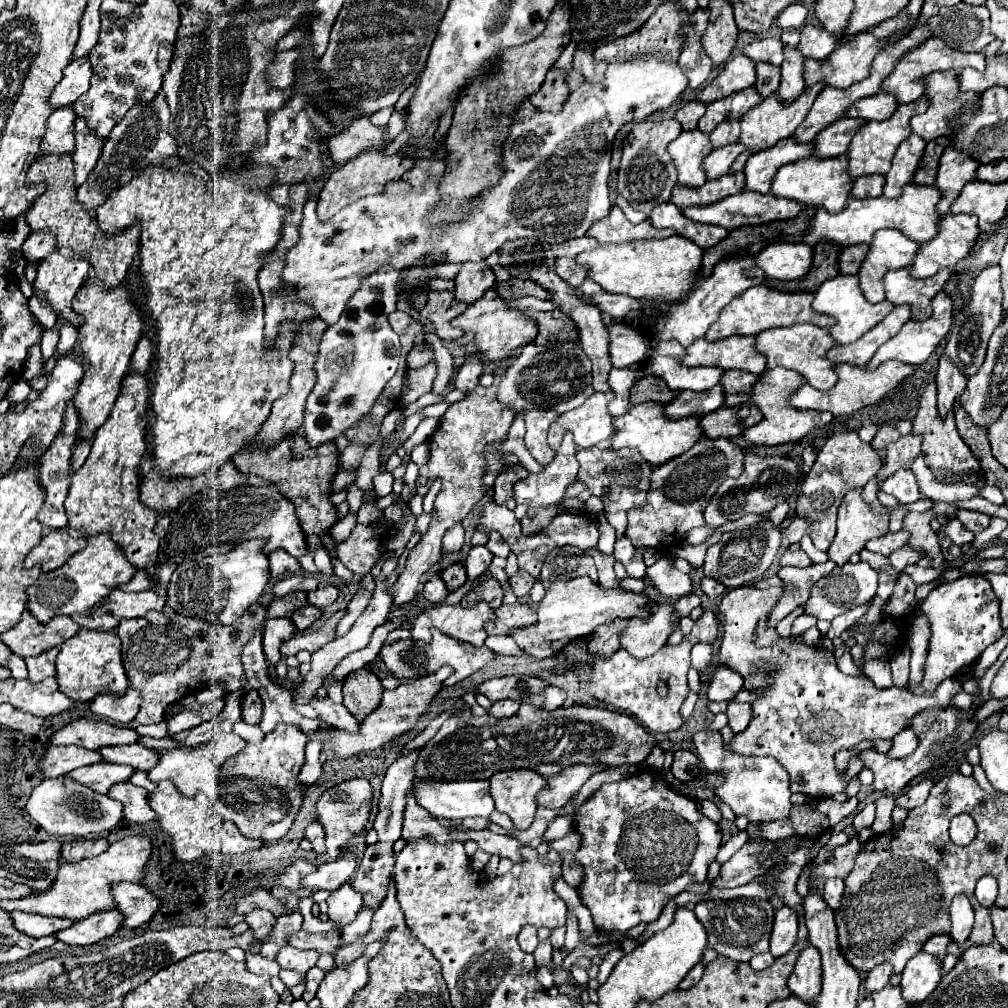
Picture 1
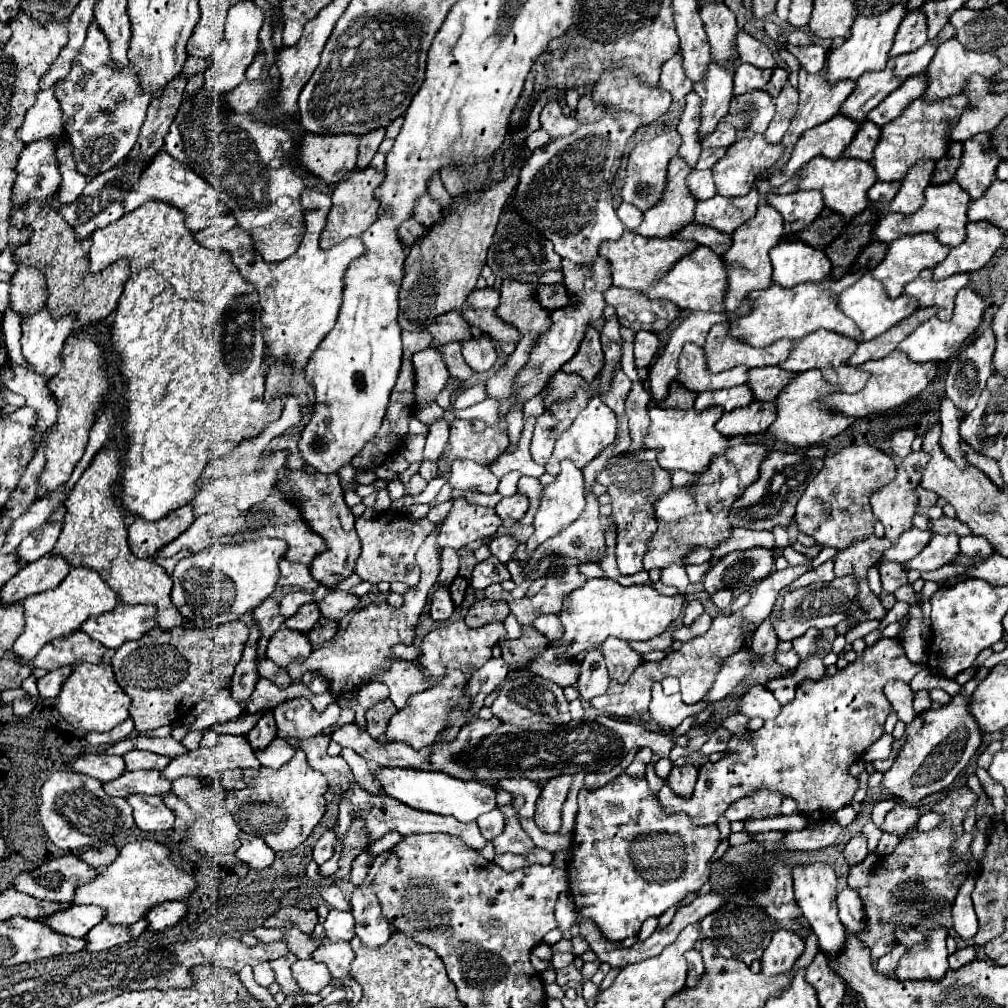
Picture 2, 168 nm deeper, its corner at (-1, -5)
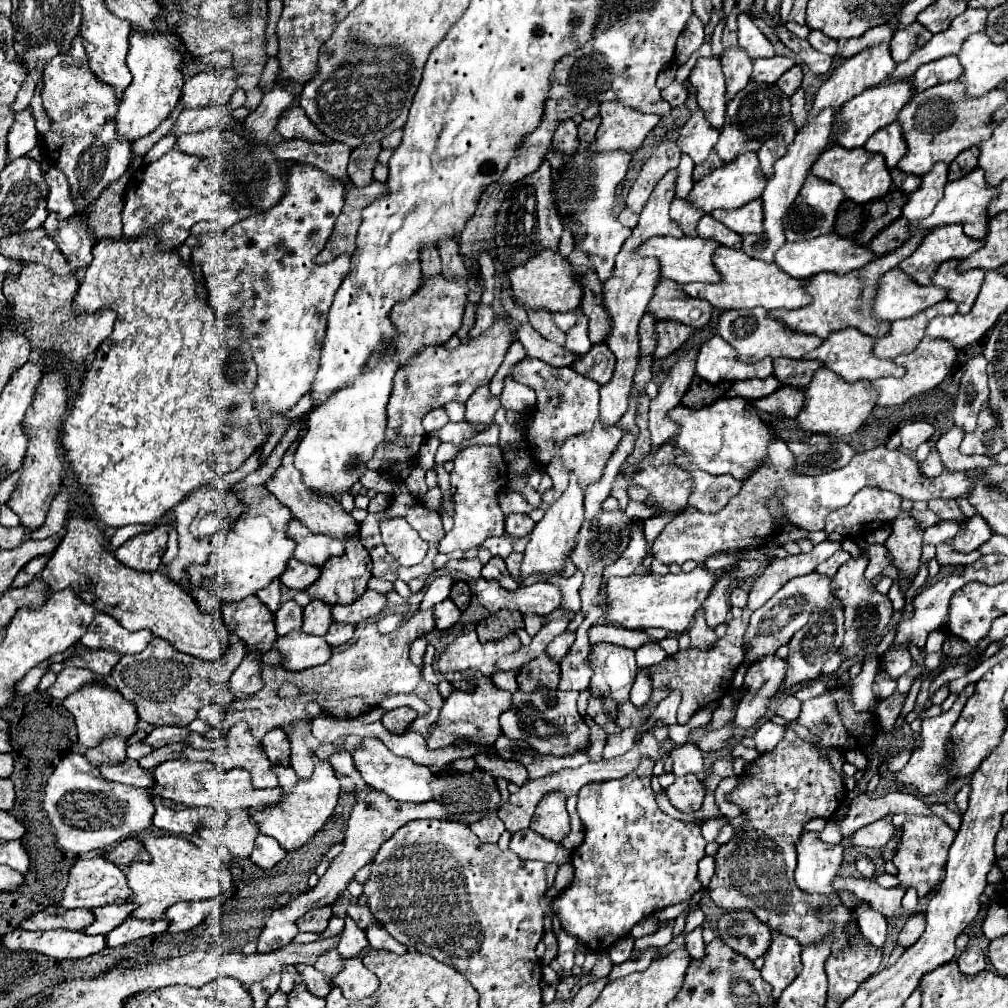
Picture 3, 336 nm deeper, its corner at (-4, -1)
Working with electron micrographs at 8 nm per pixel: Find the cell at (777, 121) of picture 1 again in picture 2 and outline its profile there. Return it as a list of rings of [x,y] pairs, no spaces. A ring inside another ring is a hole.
[[[763,133],[753,135],[753,137],[745,137],[741,141],[735,141],[733,145],[729,145],[725,157],[713,165],[717,193],[725,195],[725,197],[745,195],[749,191],[749,187],[755,183],[757,173],[761,169],[773,167],[781,159],[781,153],[783,153],[783,143],[769,143]]]

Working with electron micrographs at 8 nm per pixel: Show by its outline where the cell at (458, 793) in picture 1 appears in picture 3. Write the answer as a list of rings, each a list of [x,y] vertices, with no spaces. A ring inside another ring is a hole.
[[[376,735],[364,737],[358,745],[358,749],[352,753],[354,757],[354,765],[360,771],[362,779],[374,787],[384,791],[388,797],[396,799],[396,801],[412,801],[412,803],[424,803],[434,799],[434,795],[430,793],[430,781],[434,781],[434,773],[426,771],[426,767],[416,765],[410,759],[402,759],[398,755],[394,755]]]

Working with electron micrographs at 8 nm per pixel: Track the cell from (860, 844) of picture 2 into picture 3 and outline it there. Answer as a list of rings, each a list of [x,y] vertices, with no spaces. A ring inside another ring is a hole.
[[[860,855],[860,859],[858,859],[858,873],[864,879],[874,879],[876,877],[876,865],[866,855]]]

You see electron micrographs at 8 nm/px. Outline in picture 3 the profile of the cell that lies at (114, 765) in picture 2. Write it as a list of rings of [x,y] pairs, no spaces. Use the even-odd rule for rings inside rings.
[[[126,759],[124,763],[114,765],[114,767],[102,765],[100,773],[108,781],[118,781],[118,783],[124,783],[124,785],[134,785],[134,787],[148,787],[148,785],[152,785],[152,777],[148,777],[148,771],[140,769],[138,761],[132,761],[132,759]]]

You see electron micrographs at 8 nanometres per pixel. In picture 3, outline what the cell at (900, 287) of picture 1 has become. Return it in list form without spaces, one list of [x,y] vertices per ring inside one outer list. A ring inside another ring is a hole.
[[[952,259],[940,265],[940,269],[936,271],[936,275],[932,277],[932,285],[944,287],[948,291],[948,299],[958,303],[958,311],[960,313],[970,313],[978,293],[980,293],[980,285],[984,281],[984,269],[972,269],[968,273],[960,273],[956,271],[956,265],[960,261]]]

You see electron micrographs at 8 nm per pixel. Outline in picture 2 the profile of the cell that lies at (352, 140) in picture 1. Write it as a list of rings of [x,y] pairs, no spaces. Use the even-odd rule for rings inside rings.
[[[307,133],[299,161],[311,173],[319,175],[325,183],[339,183],[343,175],[357,167],[359,137],[357,135],[313,135]]]

